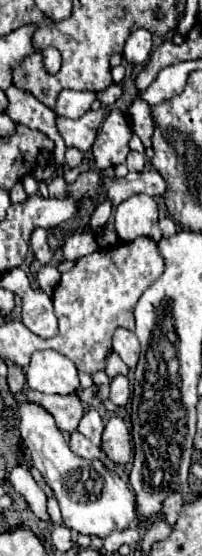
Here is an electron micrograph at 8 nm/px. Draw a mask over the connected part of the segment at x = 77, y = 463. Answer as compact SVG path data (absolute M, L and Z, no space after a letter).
M28 400L22 402L20 434L30 450L32 466L40 470L46 484L54 490L54 496L60 502L64 526L80 534L98 536L98 538L106 538L114 530L130 528L130 524L136 520L136 498L130 486L118 474L108 470L100 460L78 458L70 450L68 442L64 440L52 414L46 408Z

